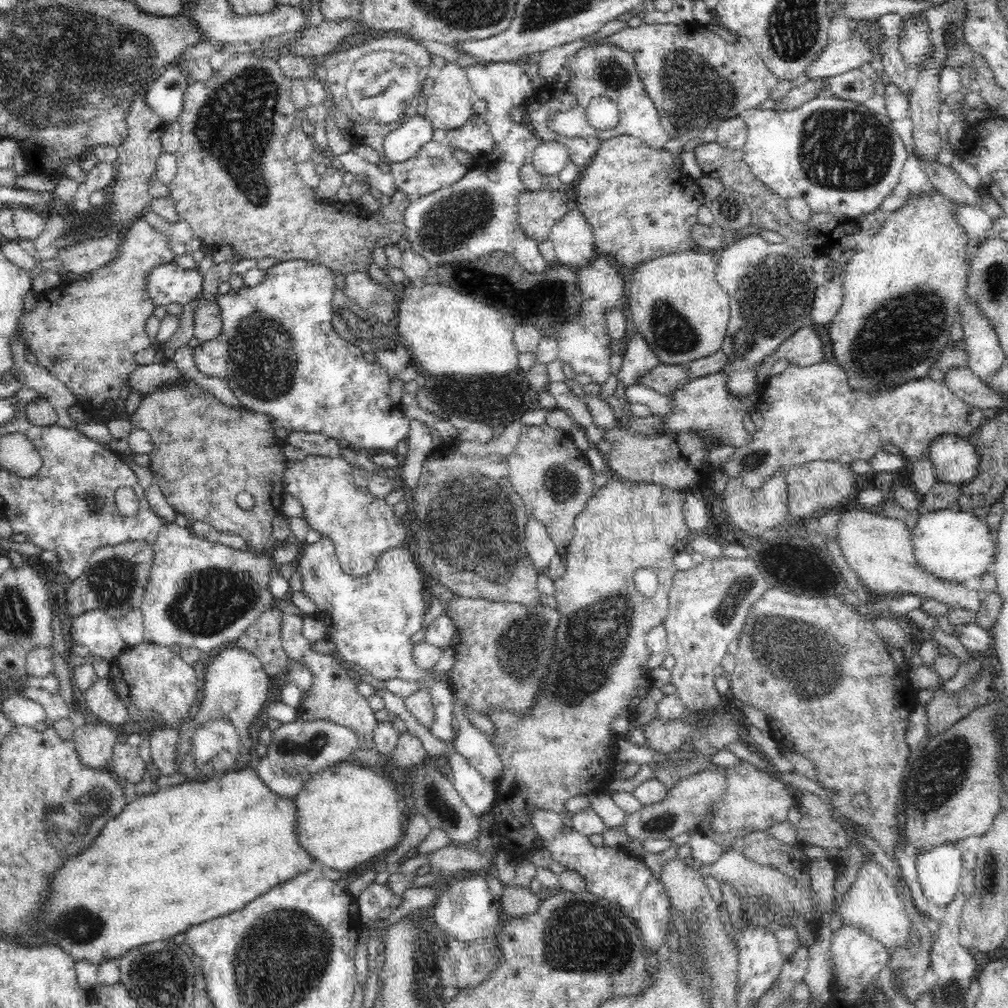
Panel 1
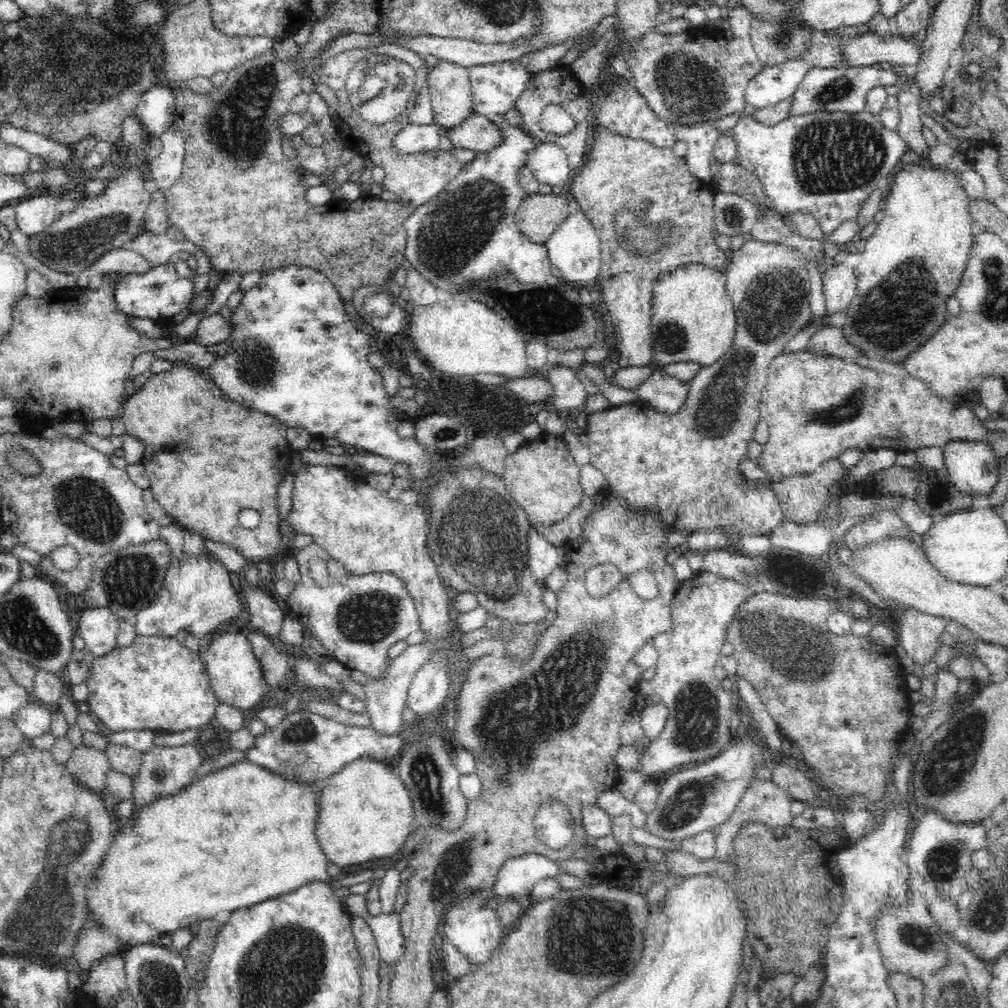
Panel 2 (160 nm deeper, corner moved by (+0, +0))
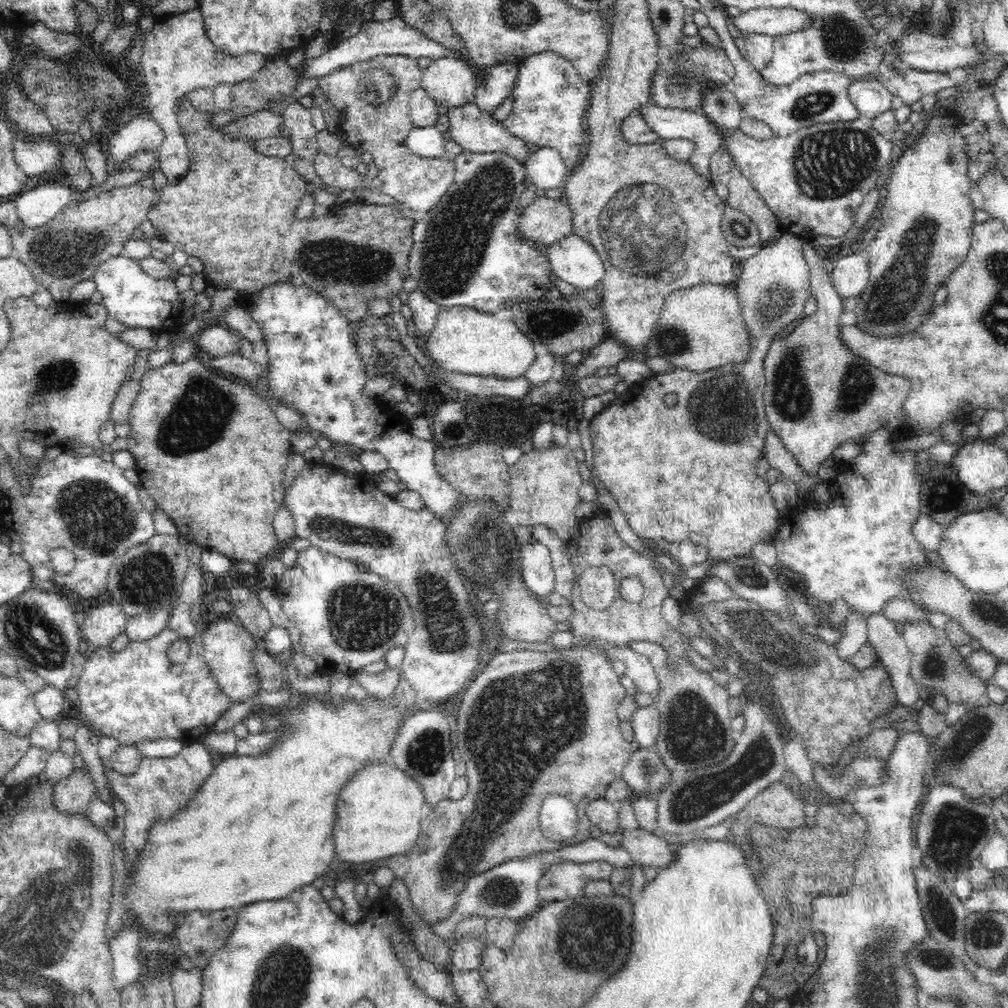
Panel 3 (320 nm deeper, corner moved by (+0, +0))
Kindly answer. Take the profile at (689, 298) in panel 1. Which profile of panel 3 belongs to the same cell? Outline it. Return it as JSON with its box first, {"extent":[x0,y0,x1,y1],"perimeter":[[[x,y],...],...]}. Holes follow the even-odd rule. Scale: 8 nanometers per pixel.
{"extent":[645,282,751,373],"perimeter":[[[706,282],[668,296],[645,348],[649,355],[658,356],[674,364],[674,367],[700,373],[747,362],[751,354],[750,343],[737,290]]]}

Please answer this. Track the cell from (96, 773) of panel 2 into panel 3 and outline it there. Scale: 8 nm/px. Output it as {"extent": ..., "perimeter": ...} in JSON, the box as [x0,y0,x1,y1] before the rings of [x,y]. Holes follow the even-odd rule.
{"extent":[54,768,98,815],"perimeter":[[[74,768],[66,779],[54,785],[54,809],[66,815],[84,813],[96,796],[98,792],[88,769]]]}

